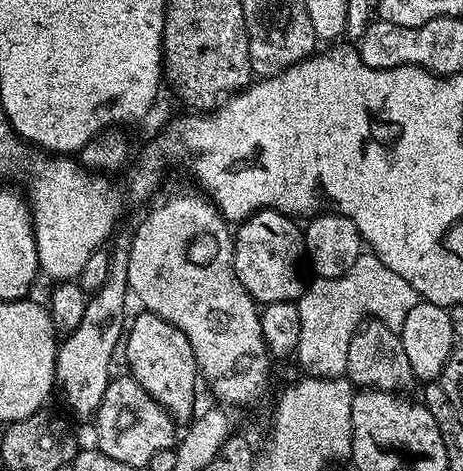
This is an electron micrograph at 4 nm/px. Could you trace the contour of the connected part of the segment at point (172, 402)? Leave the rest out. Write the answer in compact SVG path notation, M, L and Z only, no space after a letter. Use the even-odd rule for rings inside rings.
M141 311L137 318L130 320L127 332L123 337L123 357L129 364L128 372L158 401L167 412L173 416L174 422L188 422L193 408L197 405L197 381L199 385L199 370L195 351L191 351L191 343L187 343L187 335L179 331L167 319L159 319L159 315Z

